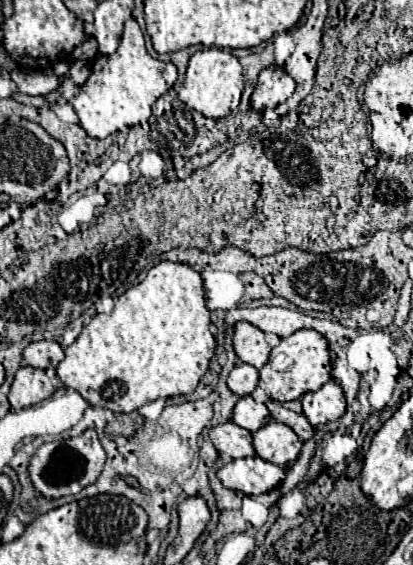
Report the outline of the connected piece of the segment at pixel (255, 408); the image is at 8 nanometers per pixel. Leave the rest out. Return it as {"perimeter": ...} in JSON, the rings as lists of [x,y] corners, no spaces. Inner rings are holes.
{"perimeter":[[[242,396],[238,400],[238,404],[234,406],[232,422],[236,422],[238,426],[242,426],[250,432],[256,432],[258,428],[266,426],[270,420],[272,420],[272,416],[270,416],[266,404],[254,402],[252,396]]]}

